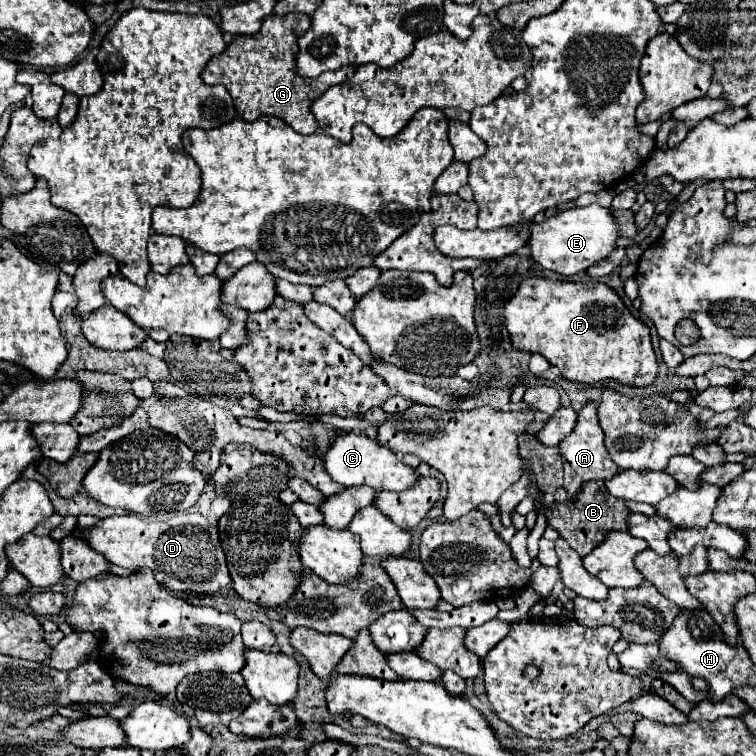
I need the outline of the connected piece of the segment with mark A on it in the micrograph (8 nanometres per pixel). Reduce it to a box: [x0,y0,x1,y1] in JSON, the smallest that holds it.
[558,403,618,499]

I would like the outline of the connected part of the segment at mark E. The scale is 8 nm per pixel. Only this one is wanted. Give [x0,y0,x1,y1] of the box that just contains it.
[512,205,618,277]

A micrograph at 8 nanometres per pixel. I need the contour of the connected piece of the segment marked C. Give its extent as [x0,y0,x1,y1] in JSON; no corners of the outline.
[322,433,416,491]

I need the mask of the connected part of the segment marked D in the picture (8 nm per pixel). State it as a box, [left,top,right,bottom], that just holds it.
[72,513,232,593]

